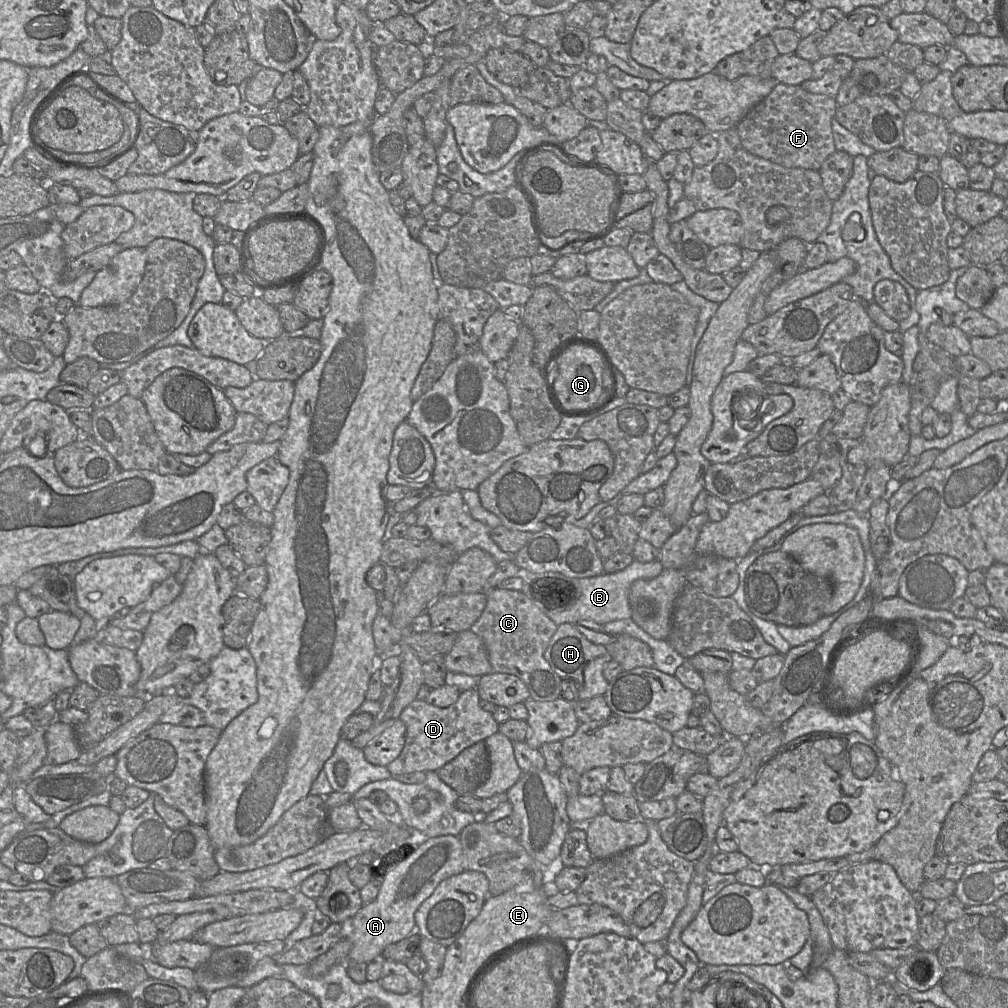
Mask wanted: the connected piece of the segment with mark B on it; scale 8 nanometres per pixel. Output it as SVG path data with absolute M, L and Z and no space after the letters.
M659 560L651 562L633 562L625 569L612 573L603 573L599 576L585 578L570 578L558 572L543 573L547 577L559 578L570 582L576 588L576 594L571 603L556 607L554 609L546 609L541 607L543 613L548 616L557 626L565 623L575 623L578 621L593 621L598 624L606 624L615 622L615 620L625 620L631 618L631 608L629 605L628 594L632 583L639 579L653 579L660 575L663 566Z

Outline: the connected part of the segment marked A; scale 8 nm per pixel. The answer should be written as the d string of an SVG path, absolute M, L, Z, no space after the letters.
M457 836L431 837L417 845L416 851L409 858L386 873L376 899L364 904L353 916L349 960L368 964L380 959L382 951L389 944L398 942L413 932L419 933L414 919L416 910L442 880L465 871L463 849Z

